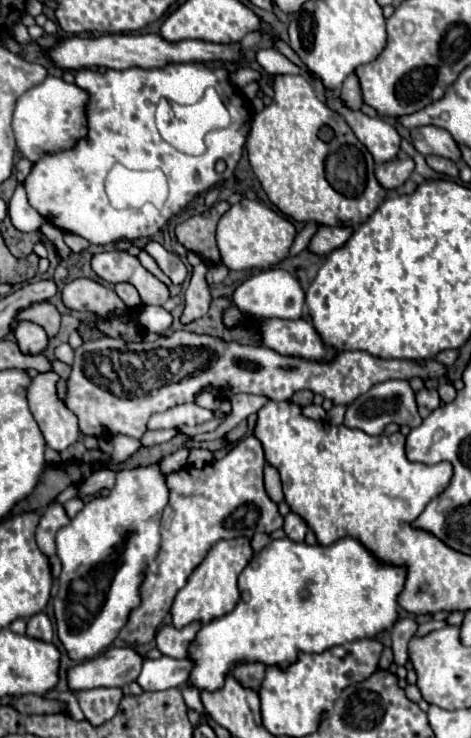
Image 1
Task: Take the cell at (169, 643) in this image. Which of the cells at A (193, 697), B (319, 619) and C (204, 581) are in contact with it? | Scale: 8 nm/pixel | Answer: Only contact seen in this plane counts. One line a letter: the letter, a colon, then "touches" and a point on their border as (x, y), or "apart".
A: apart
B: touches (192, 639)
C: touches (184, 625)

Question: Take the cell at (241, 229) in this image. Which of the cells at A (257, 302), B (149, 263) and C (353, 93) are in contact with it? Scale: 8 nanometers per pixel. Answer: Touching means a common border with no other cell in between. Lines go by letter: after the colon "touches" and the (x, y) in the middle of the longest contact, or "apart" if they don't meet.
A: touches (265, 268)
B: apart
C: apart

